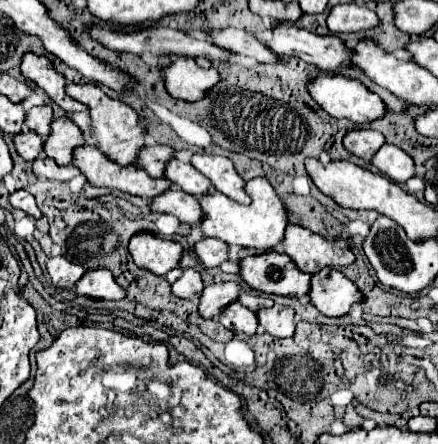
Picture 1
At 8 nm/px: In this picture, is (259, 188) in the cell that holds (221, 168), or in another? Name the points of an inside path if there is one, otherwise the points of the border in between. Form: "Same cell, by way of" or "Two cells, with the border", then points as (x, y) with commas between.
Two cells, with the border (216, 190), (234, 199), (237, 203), (248, 205), (252, 199), (246, 192), (246, 182)

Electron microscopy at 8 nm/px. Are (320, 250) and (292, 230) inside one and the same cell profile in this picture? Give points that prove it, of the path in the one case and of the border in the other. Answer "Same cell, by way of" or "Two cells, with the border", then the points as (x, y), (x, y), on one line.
Same cell, by way of (305, 244)

